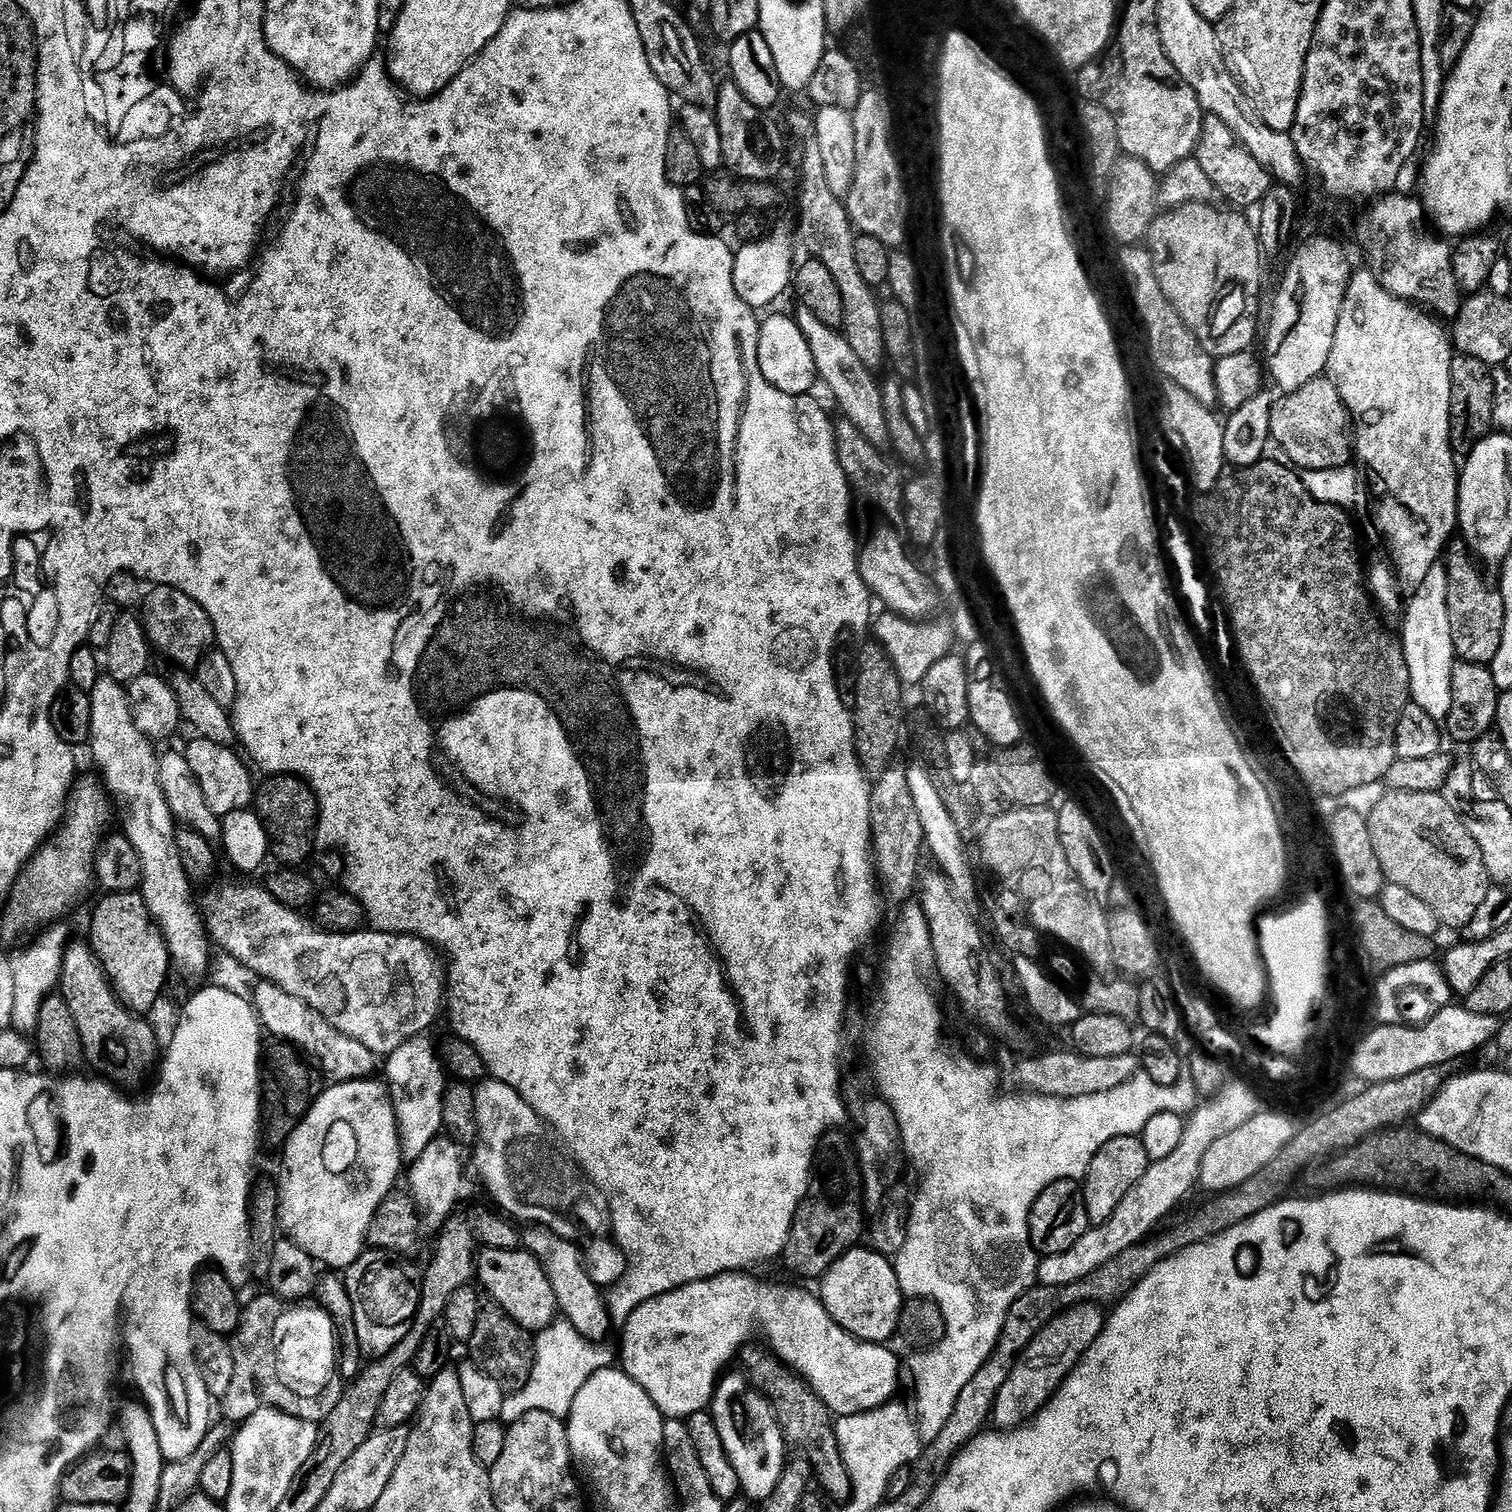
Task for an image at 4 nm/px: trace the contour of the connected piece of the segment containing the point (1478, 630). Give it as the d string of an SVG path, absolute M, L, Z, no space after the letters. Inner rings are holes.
M1456 538L1449 543L1442 563L1448 579L1450 630L1457 657L1466 662L1491 665L1492 660L1498 658L1498 649L1502 647L1502 634L1506 622L1506 606L1499 587L1492 585L1491 588L1488 585L1483 570L1479 568L1481 565L1477 557L1464 538Z

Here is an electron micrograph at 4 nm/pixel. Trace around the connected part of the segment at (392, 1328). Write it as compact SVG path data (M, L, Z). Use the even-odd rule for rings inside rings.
M366 1250L343 1273L344 1289L350 1294L350 1306L354 1306L354 1330L358 1330L358 1346L365 1357L384 1356L406 1338L409 1324L415 1318L420 1304L421 1269L411 1264L411 1259L395 1252Z

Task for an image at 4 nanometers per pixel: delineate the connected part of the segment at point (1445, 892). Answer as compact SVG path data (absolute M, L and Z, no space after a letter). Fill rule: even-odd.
M1388 790L1380 800L1380 803L1376 805L1368 817L1368 825L1370 826L1370 842L1373 843L1374 854L1378 857L1378 864L1382 867L1384 879L1389 884L1405 887L1410 891L1410 894L1417 895L1419 899L1430 906L1434 910L1434 916L1440 921L1441 927L1445 929L1450 928L1452 930L1464 930L1474 918L1476 912L1481 904L1484 903L1486 895L1489 890L1494 886L1492 880L1489 878L1489 871L1486 870L1486 864L1483 861L1482 850L1479 849L1478 842L1471 837L1470 830L1467 829L1464 822L1464 817L1458 815L1457 811L1450 806L1450 802L1445 800L1443 793L1430 792L1430 791L1394 791Z

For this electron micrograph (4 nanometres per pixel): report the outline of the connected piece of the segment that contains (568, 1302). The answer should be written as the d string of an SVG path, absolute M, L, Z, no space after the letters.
M528 1230L528 1233L525 1231L522 1244L546 1270L546 1278L550 1278L550 1286L554 1286L554 1298L559 1315L589 1342L603 1341L600 1339L607 1334L608 1324L610 1325L606 1296L590 1278L585 1257L575 1248L577 1245L547 1230Z

